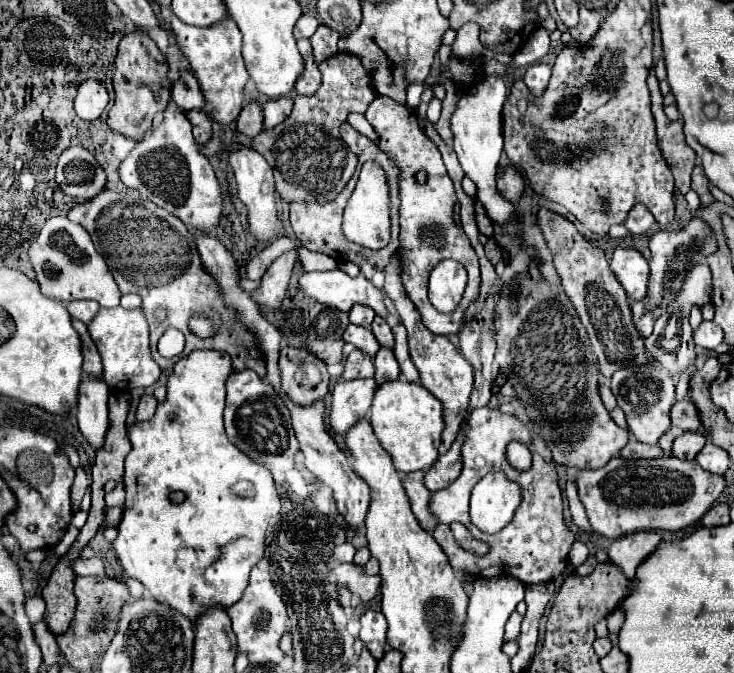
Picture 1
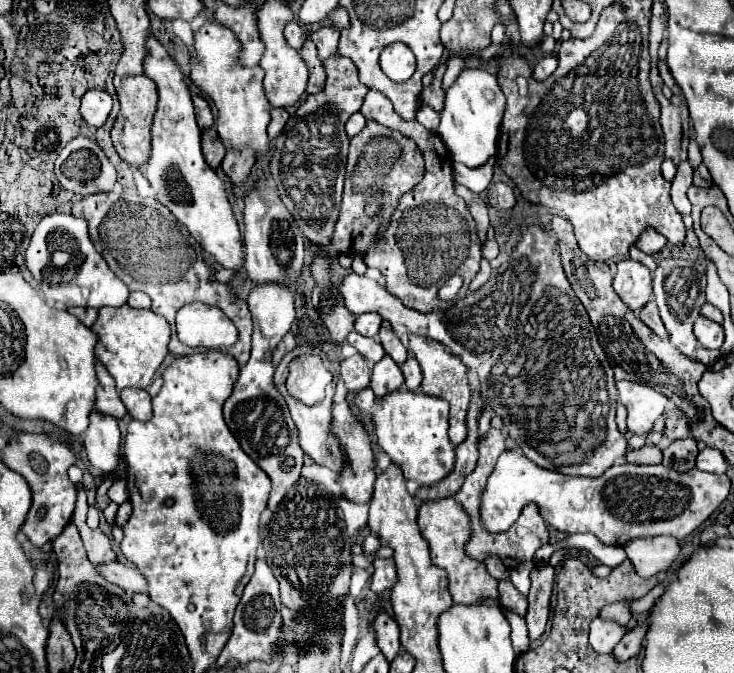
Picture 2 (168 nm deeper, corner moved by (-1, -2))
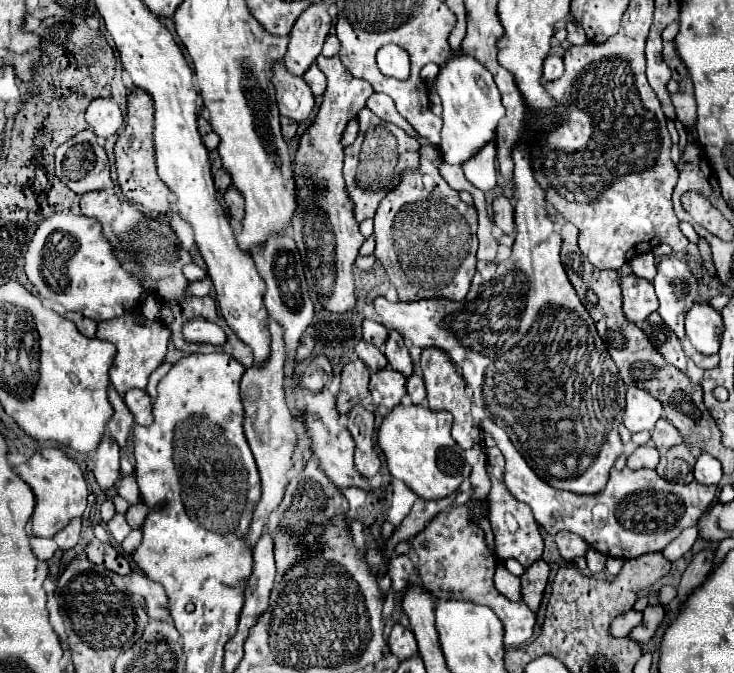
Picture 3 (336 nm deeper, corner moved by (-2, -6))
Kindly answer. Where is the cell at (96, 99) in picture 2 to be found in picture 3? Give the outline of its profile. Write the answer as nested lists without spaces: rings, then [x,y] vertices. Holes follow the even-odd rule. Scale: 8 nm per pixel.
[[[99,97],[89,103],[89,109],[85,113],[85,121],[95,131],[97,137],[107,139],[119,131],[119,127],[123,125],[123,115],[121,115],[121,109],[117,107],[115,101]]]

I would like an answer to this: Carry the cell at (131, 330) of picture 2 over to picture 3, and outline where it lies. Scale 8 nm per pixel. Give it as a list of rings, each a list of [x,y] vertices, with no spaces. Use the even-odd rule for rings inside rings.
[[[127,313],[109,321],[99,321],[97,337],[109,341],[117,347],[113,365],[109,369],[109,379],[119,395],[125,395],[129,389],[145,389],[149,375],[163,363],[167,353],[167,343],[171,337],[169,327],[163,321],[147,321],[139,313]]]

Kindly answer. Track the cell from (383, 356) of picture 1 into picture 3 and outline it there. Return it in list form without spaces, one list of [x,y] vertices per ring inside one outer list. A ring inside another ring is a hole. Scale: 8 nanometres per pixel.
[[[385,367],[371,375],[369,389],[371,389],[375,405],[393,409],[395,405],[399,405],[401,397],[405,395],[405,377],[401,373],[397,373],[395,369]]]

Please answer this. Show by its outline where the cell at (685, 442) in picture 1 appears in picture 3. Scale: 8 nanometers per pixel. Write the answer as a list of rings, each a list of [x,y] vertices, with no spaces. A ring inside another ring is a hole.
[[[681,443],[671,447],[665,455],[661,455],[661,461],[657,465],[657,473],[673,483],[691,483],[693,481],[693,467],[695,467],[695,455],[691,453],[689,445]]]

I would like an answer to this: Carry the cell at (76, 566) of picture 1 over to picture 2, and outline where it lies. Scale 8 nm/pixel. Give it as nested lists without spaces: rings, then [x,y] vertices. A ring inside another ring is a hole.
[[[112,561],[112,563],[104,565],[100,575],[106,577],[110,583],[114,583],[130,593],[146,593],[148,591],[146,577],[142,577],[142,573],[136,567],[128,567],[128,565],[122,565],[118,561]]]

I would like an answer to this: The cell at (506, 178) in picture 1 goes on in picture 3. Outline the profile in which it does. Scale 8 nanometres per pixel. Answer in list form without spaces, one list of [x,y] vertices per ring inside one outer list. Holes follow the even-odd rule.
[[[495,197],[493,199],[493,221],[495,225],[505,233],[511,235],[513,233],[513,205],[507,197]]]

